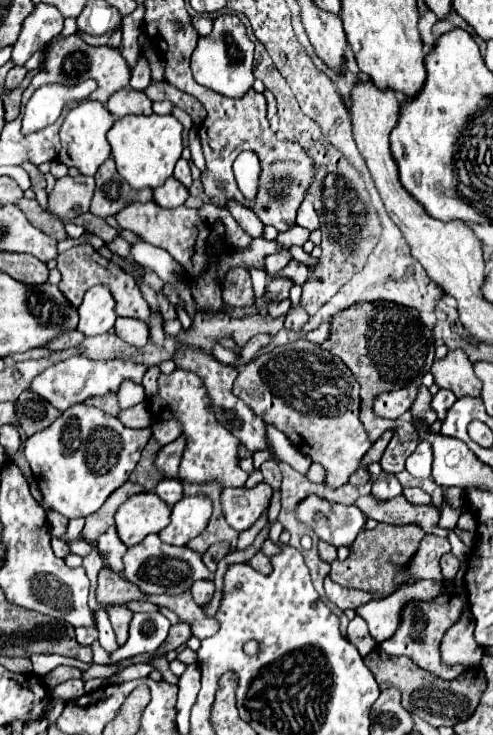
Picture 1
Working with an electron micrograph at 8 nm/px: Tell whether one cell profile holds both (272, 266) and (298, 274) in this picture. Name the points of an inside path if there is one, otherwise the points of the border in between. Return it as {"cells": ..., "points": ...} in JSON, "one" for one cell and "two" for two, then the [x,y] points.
{"cells":"two","points":[[276,276],[276,274],[283,270],[284,267],[287,264],[289,264],[293,259]]}

